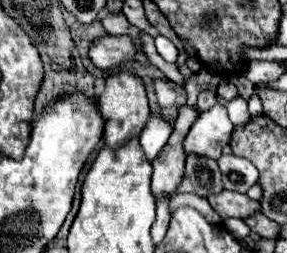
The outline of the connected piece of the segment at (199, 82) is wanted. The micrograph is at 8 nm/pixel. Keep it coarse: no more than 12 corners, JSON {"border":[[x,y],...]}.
{"border":[[207,69],[185,80],[187,104],[197,107],[201,91],[216,91],[221,77]]}

